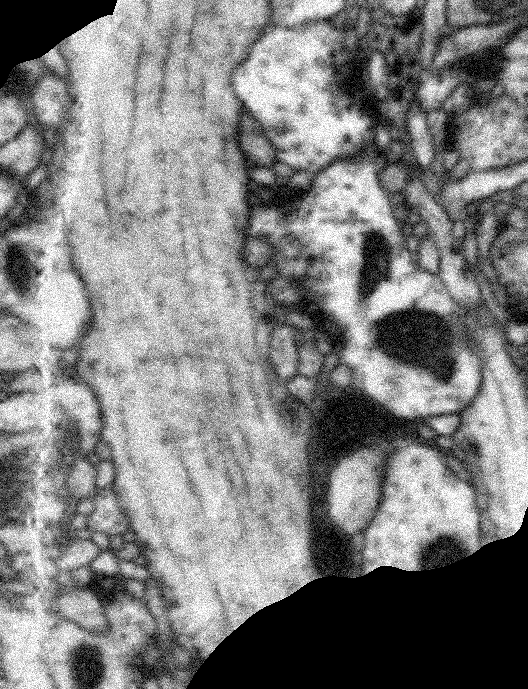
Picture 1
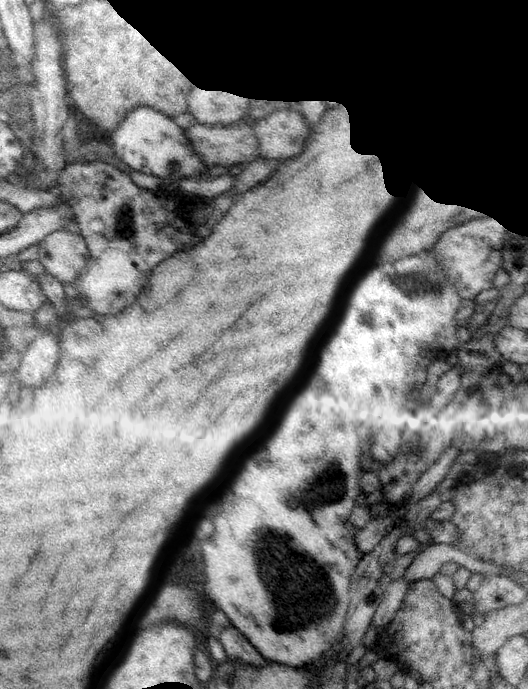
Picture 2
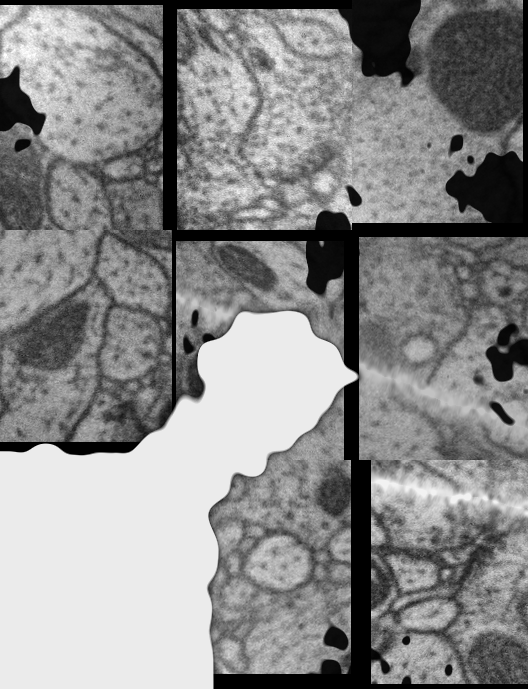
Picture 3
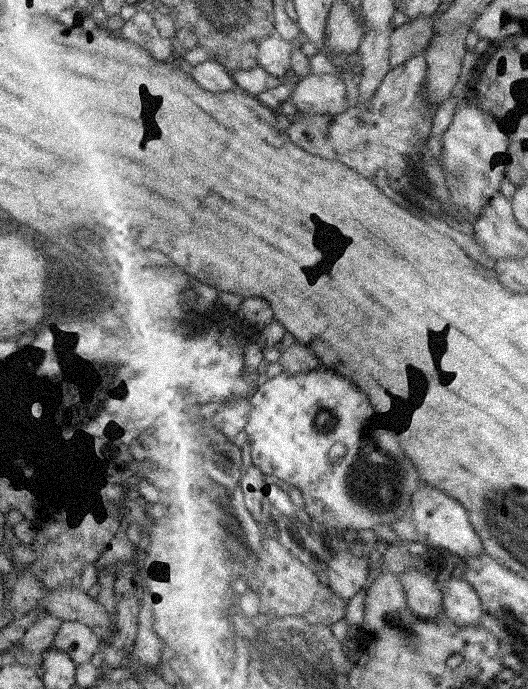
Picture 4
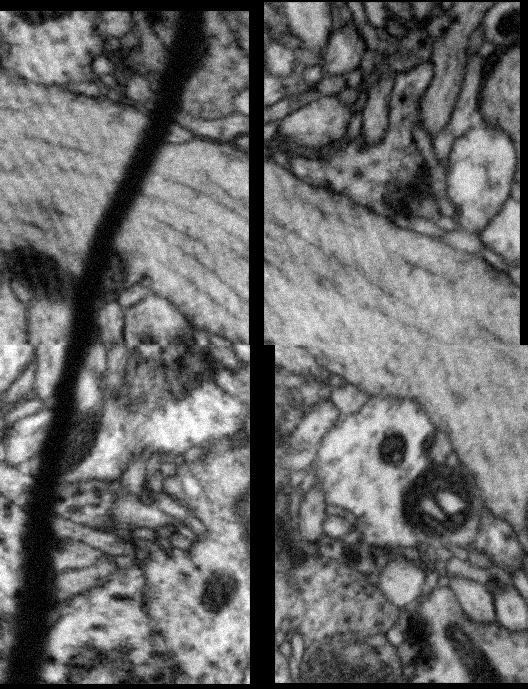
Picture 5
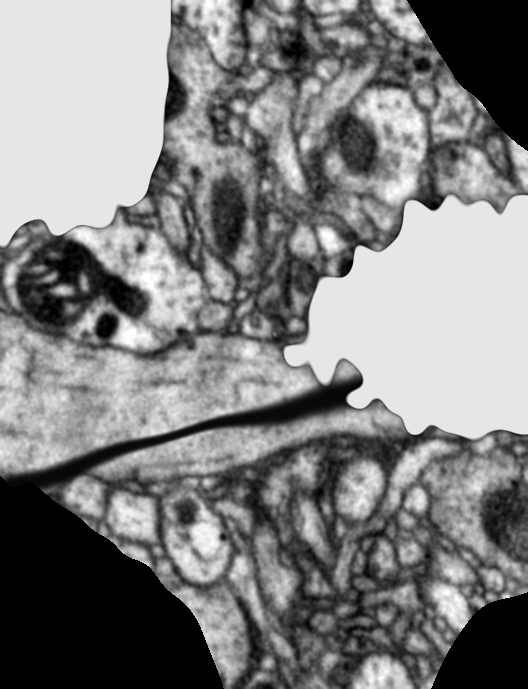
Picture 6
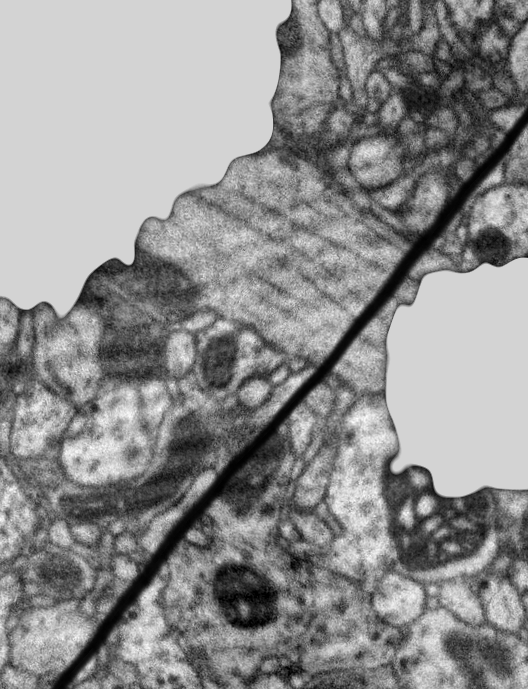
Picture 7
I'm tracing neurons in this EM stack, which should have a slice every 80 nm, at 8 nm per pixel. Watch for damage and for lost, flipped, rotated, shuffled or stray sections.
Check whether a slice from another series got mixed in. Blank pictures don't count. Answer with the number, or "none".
3

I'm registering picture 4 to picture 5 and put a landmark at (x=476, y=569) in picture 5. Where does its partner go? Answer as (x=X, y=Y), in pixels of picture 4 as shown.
(x=418, y=551)

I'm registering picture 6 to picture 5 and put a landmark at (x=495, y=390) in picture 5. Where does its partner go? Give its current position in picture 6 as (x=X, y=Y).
(x=74, y=405)

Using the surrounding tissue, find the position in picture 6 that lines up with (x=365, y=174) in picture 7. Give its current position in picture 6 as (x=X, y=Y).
(x=357, y=462)

